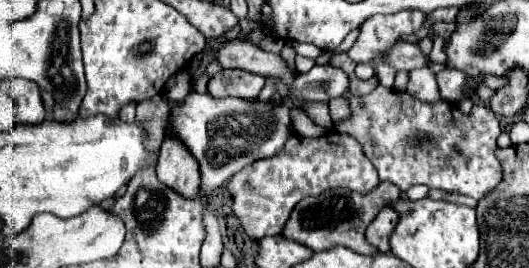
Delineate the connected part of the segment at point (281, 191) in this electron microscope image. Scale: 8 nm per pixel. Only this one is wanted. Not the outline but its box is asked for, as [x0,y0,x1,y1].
[228,130,380,240]

